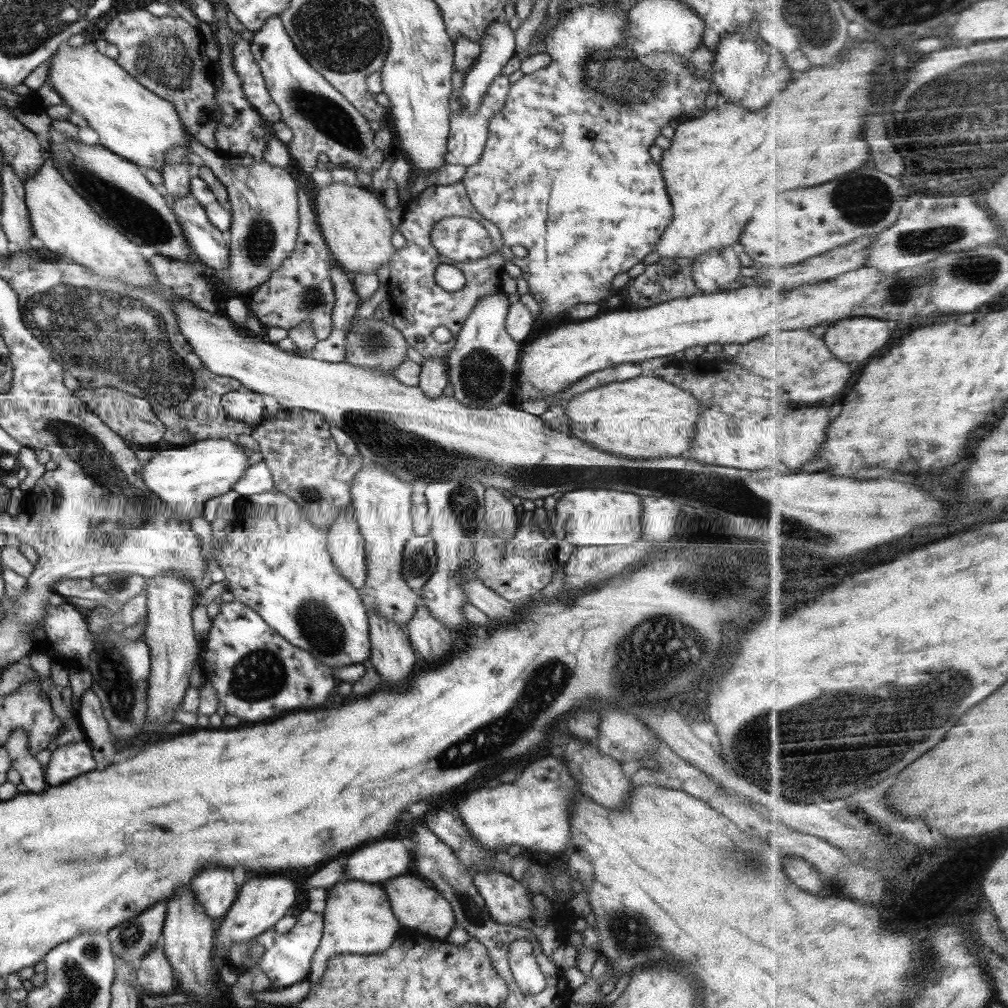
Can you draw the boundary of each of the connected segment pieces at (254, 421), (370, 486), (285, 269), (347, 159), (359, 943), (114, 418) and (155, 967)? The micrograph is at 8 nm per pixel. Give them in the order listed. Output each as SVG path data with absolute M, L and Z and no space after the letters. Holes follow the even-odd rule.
M242 386L239 390L225 392L221 403L230 418L257 426L264 419L265 400L266 397Z
M373 463L355 472L351 486L351 507L366 542L366 585L358 590L368 611L381 614L406 626L416 610L417 592L408 587L401 575L406 542L414 536L411 515L413 483L393 475L386 467Z
M297 184L299 227L294 252L271 277L250 295L251 315L258 318L262 326L283 328L290 331L302 323L310 323L316 338L321 341L332 333L332 315L335 292L329 273L332 254L316 222L314 201L308 187Z
M278 15L267 18L264 26L254 33L250 48L261 74L264 76L265 86L272 102L280 109L281 122L284 122L292 130L293 137L290 142L285 143L285 146L289 155L300 163L304 172L311 174L326 160L330 160L335 166L346 166L366 172L371 176L374 170L380 168L387 154L376 148L373 141L375 134L366 118L362 117L362 114L358 113L350 101L344 98L338 90L335 90L334 86L331 86L330 82L327 82L326 78L314 70L313 66L310 66L306 59L300 55Z
M341 880L329 887L323 911L323 935L311 958L311 984L317 984L324 974L327 958L337 954L378 954L395 940L401 924L392 912L383 886L361 880Z
M98 387L94 390L80 388L73 392L81 405L100 417L100 420L109 426L118 436L121 436L128 444L136 442L140 446L150 446L162 442L165 426L159 420L153 407L150 406L147 397L138 397L126 394L124 391L114 390L114 387ZM130 440L130 442L128 442Z
M159 941L141 956L135 975L139 986L149 995L166 996L175 992L172 972L173 966Z

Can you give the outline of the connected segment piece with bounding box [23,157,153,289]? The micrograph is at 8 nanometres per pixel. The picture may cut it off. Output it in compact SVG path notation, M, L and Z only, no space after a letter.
M46 158L38 170L24 182L25 203L33 236L40 238L44 248L56 252L72 263L78 263L101 277L118 277L142 289L153 289L153 272L140 255L137 245L130 242L103 218L100 218L57 168Z

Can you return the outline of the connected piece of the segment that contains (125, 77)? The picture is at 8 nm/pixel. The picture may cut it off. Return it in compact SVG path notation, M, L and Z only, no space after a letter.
M67 41L62 42L62 46L58 47L58 52L49 61L50 70L48 70L47 82L52 85L54 91L58 91L64 104L70 107L74 114L82 113L85 121L88 121L88 125L99 134L100 144L103 147L138 166L155 168L160 172L165 163L166 153L172 147L182 145L189 152L189 148L187 148L188 131L182 125L174 105L170 105L170 102L158 97L142 84L139 84L115 60L100 54L94 44L92 46L84 44L83 46L72 47Z

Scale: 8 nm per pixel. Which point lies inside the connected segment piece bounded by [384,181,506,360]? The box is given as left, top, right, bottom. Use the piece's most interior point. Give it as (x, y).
(420, 305)

